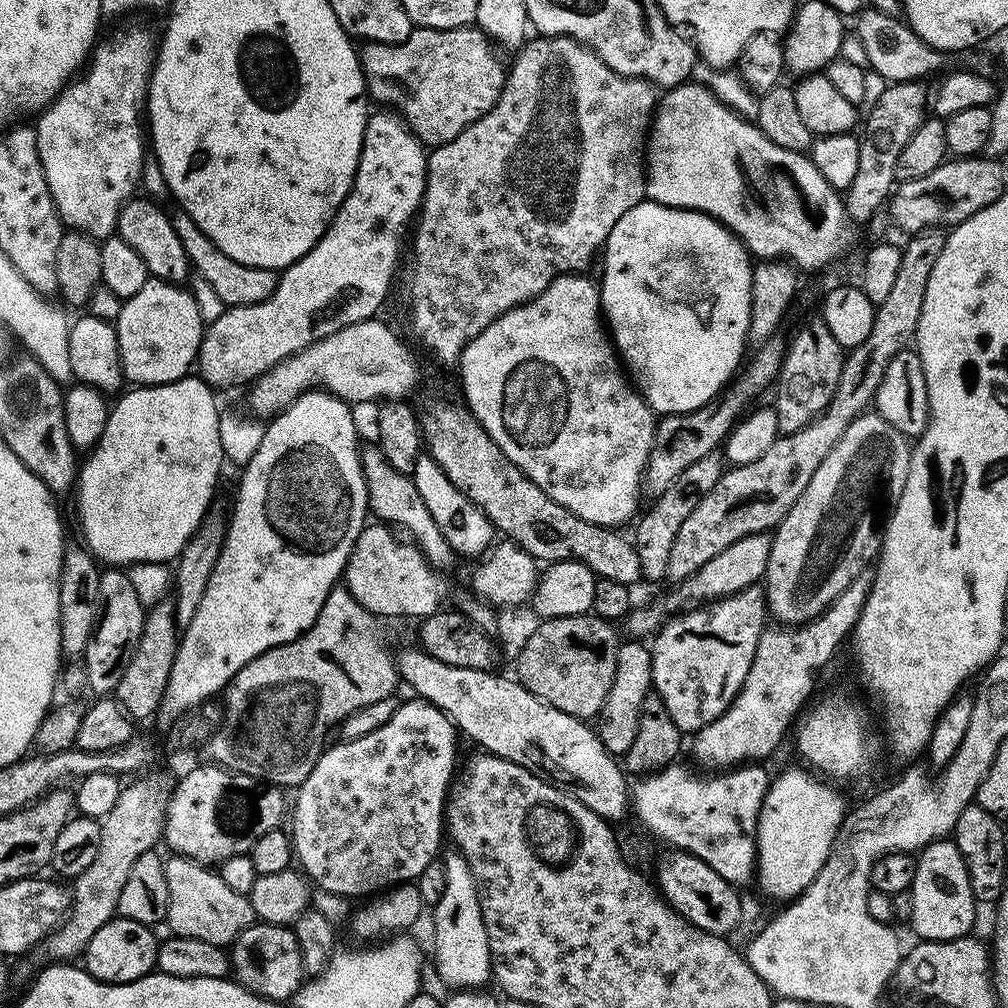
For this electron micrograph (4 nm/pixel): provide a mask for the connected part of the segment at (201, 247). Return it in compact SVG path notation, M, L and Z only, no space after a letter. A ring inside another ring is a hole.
M183 210L173 211L171 218L178 238L182 238L182 246L186 246L188 263L194 269L195 275L210 282L211 289L222 298L224 305L257 304L259 300L266 300L270 294L274 294L278 276L273 269L234 262L234 258L222 254L222 250L218 250L218 246L210 242L207 234L192 221L190 214L186 214Z

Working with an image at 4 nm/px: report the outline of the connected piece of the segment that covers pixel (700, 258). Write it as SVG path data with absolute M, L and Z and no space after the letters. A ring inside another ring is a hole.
M645 202L634 206L634 210L630 210L622 218L618 218L618 229L632 237L625 242L624 249L621 250L620 257L617 260L615 239L609 238L605 242L602 249L604 277L598 280L602 316L606 321L610 339L619 359L626 365L631 379L638 385L640 395L647 400L653 413L679 414L681 412L692 412L695 408L701 408L703 404L717 399L741 367L742 359L740 360L740 355L744 352L744 344L749 343L750 286L752 285L752 269L754 267L753 261L750 259L750 253L743 242L734 233L729 232L719 220L707 216L704 212L692 212L688 208L668 208L664 204Z

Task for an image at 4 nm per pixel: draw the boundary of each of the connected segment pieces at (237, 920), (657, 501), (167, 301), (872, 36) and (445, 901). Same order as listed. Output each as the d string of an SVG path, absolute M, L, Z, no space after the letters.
M172 854L169 857L164 860L166 886L170 886L167 927L172 927L171 931L178 936L198 938L202 942L214 942L221 946L231 945L239 932L254 923L248 897L234 894L234 890L222 882L219 871L188 856Z
M715 451L706 455L705 458L700 458L698 462L690 464L666 491L651 501L653 504L646 514L644 516L642 514L637 519L639 522L636 526L634 543L641 565L641 575L646 580L648 578L652 582L660 579L663 581L667 577L674 535L678 534L679 527L686 522L686 518L690 516L690 511L694 510L694 506L697 505L701 497L713 489L720 480L724 472L723 460L723 455Z
M150 278L138 294L121 303L114 323L125 381L133 380L131 383L136 386L172 384L193 371L206 323L187 287Z
M868 6L859 13L856 22L854 34L866 50L868 68L880 74L887 82L901 84L907 80L920 80L927 72L934 71L942 60L942 53L937 48L922 42L903 19L895 20L888 12L879 12Z
M458 850L451 851L452 852L445 851L442 856L442 863L446 872L446 888L442 890L442 898L438 898L438 902L434 906L434 912L436 912L436 972L440 975L442 983L449 984L449 989L480 990L485 987L484 983L489 983L489 981L492 980L492 955L490 954L490 946L488 945L486 926L482 922L482 906L478 902L478 890L474 886L474 878L470 874L470 866L466 862L466 858Z

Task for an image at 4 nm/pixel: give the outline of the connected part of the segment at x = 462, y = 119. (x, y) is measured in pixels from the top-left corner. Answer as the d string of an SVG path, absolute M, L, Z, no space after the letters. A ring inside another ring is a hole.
M475 26L450 30L413 27L410 38L406 38L404 44L365 43L359 49L358 55L360 68L364 72L367 95L380 103L377 105L395 109L409 130L420 139L420 143L433 149L458 138L458 134L462 134L466 126L482 118L500 100L501 94L504 93L506 64L496 57L495 51L497 52L497 49L493 41Z

